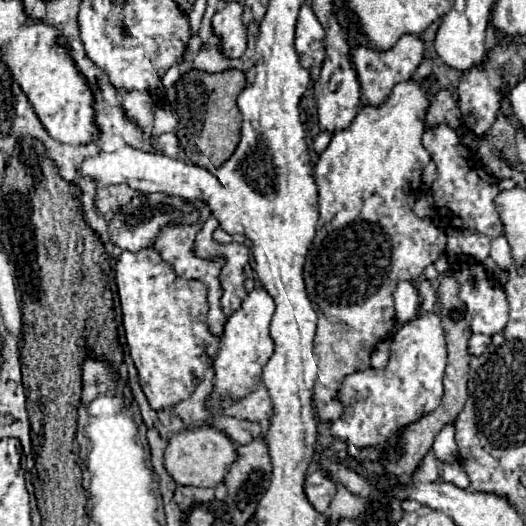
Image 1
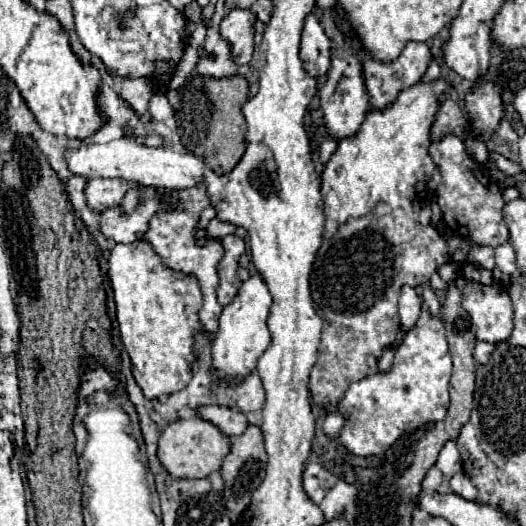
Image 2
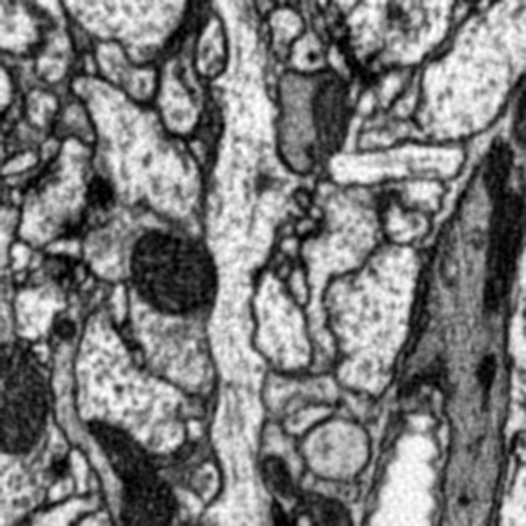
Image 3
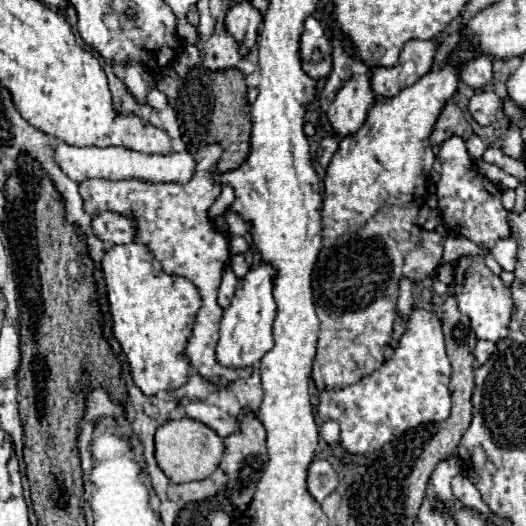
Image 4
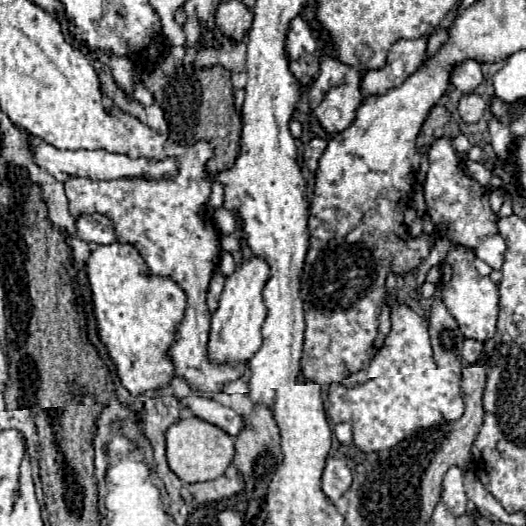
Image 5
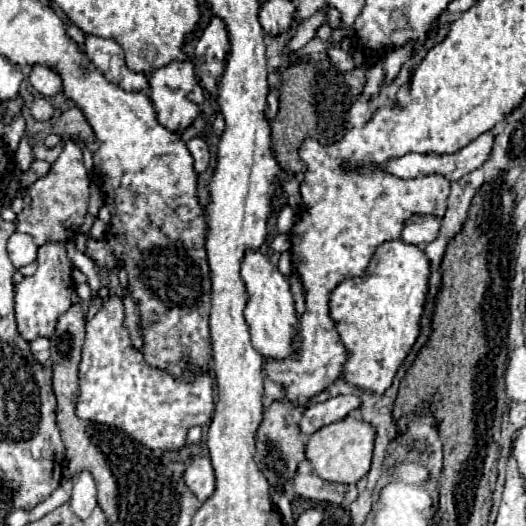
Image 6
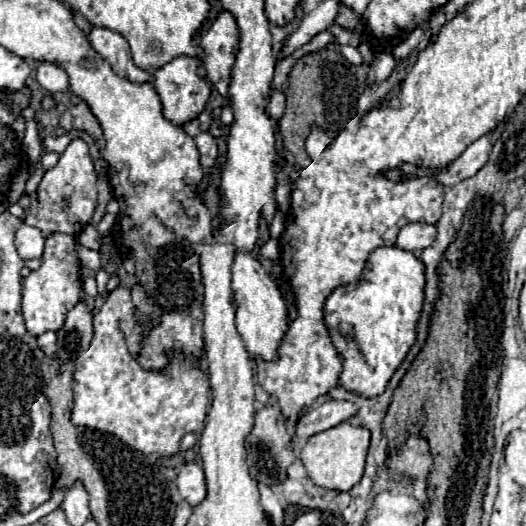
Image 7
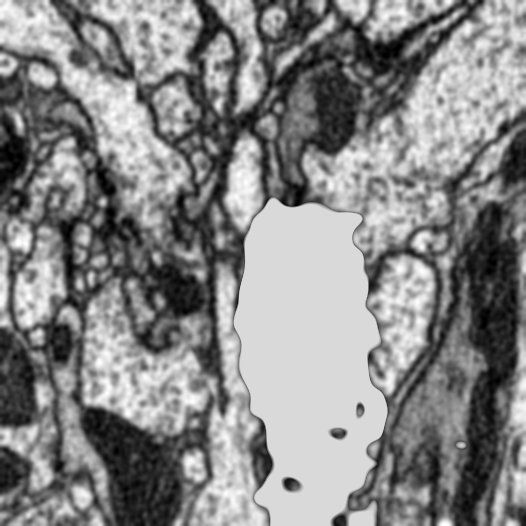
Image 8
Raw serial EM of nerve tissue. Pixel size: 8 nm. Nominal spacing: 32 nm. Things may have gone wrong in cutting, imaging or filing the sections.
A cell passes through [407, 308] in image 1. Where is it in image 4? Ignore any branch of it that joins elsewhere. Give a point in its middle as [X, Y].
[407, 304]

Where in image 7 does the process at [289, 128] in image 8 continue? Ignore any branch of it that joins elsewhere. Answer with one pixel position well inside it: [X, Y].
[320, 88]

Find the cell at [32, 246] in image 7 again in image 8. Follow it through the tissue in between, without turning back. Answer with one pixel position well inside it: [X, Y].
[19, 236]

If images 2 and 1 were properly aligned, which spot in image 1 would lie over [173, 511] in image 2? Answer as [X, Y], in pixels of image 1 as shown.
[178, 520]

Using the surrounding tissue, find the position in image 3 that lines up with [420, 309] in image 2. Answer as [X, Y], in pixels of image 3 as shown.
[105, 309]

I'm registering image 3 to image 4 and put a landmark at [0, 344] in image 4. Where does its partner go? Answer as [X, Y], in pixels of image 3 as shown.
[525, 344]

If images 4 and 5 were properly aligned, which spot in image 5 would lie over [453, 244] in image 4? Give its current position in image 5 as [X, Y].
[440, 244]

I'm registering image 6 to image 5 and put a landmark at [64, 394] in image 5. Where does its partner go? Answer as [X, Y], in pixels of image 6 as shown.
[448, 394]

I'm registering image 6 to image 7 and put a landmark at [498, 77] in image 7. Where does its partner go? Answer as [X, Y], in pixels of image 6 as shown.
[505, 71]

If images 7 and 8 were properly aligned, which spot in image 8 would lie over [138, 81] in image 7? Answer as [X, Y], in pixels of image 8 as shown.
[128, 76]

